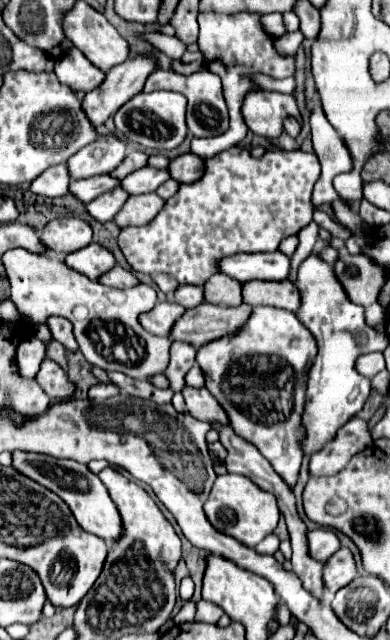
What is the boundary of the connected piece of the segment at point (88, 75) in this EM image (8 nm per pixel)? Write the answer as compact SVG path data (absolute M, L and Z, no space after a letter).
M72 48L66 56L56 60L54 72L58 80L74 92L90 92L100 86L106 76L102 70L92 66L92 62L78 48Z

